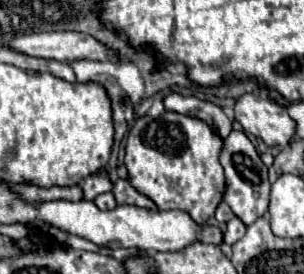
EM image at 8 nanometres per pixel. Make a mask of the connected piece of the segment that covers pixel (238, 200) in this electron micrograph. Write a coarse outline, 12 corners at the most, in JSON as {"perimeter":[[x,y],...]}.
{"perimeter":[[242,131],[224,139],[224,201],[250,225],[268,211],[268,169]]}

